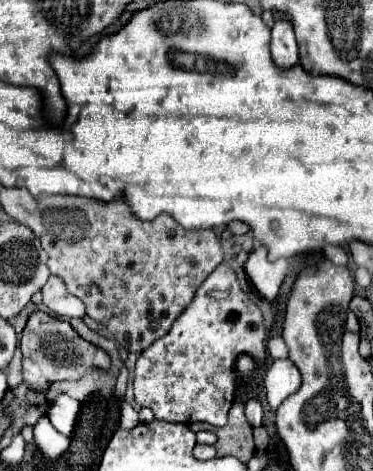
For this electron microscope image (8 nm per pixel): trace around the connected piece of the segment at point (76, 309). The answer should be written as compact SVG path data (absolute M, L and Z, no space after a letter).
M51 274L41 292L43 292L47 308L53 314L65 316L65 318L83 318L85 316L85 304L77 296L67 292L67 288L59 276Z

